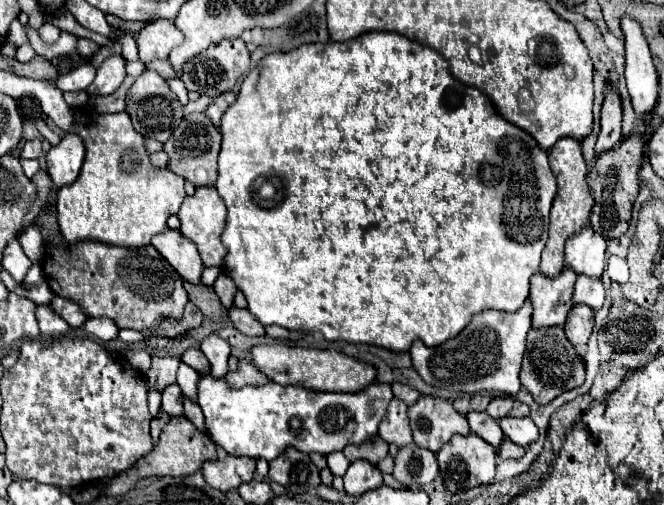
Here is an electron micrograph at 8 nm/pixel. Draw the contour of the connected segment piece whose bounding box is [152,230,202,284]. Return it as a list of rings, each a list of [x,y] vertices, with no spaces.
[[[164,230],[152,238],[152,246],[168,260],[168,264],[190,284],[200,284],[202,260],[196,246],[178,230]]]

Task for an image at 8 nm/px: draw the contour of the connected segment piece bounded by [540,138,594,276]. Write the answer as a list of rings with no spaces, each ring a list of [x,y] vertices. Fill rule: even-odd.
[[[560,138],[554,144],[554,148],[548,152],[548,158],[550,158],[550,168],[558,180],[558,194],[554,198],[552,212],[550,212],[550,236],[542,252],[540,272],[544,272],[546,276],[556,276],[564,268],[564,244],[572,234],[584,228],[592,212],[594,200],[592,200],[592,194],[588,192],[588,184],[586,184],[588,168],[586,168],[582,150],[580,150],[580,142],[576,138]]]

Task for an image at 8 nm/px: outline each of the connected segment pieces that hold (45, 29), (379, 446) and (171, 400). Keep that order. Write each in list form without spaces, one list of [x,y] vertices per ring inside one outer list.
[[[46,22],[38,32],[40,32],[42,40],[44,40],[44,42],[50,42],[50,44],[52,44],[52,42],[56,42],[56,40],[58,40],[58,36],[60,36],[60,30],[58,30],[56,26],[48,24],[48,22]]]
[[[374,436],[372,440],[366,440],[364,444],[348,444],[348,448],[344,448],[344,454],[352,462],[362,458],[372,464],[378,464],[388,454],[388,442],[380,440],[380,436]]]
[[[168,384],[162,390],[162,410],[168,416],[182,416],[182,390],[178,384]]]

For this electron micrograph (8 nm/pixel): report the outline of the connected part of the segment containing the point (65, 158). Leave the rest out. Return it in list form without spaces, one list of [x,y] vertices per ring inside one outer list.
[[[66,134],[58,146],[46,152],[46,172],[56,188],[72,184],[84,162],[84,142],[76,134]]]

